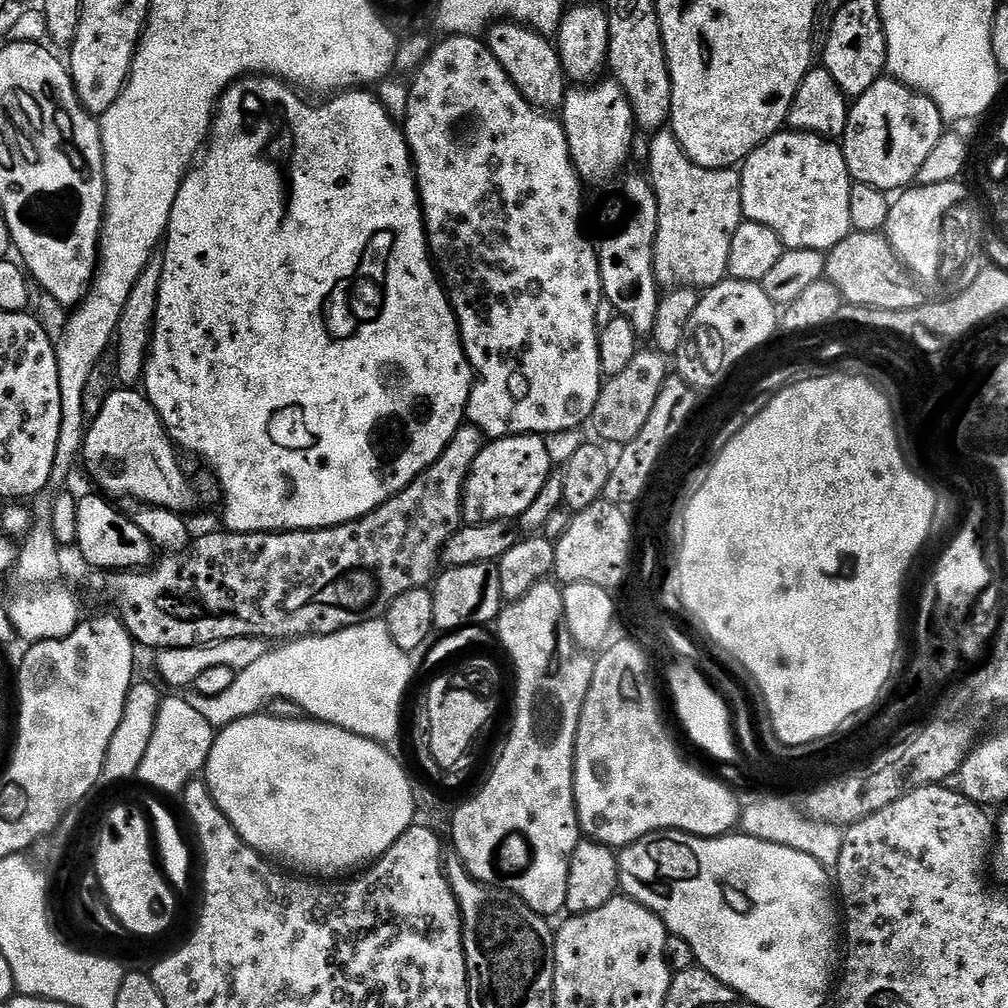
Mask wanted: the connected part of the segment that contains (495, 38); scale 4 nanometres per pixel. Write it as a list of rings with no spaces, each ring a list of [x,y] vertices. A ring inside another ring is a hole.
[[[496,22],[487,29],[486,43],[498,58],[518,91],[541,110],[556,110],[564,103],[566,77],[557,52],[557,45],[541,32],[519,22]]]

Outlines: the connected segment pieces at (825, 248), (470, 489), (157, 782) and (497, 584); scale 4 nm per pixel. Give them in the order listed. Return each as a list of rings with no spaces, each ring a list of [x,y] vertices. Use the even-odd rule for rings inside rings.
[[[781,130],[772,135],[762,146],[758,146],[742,162],[740,193],[744,207],[744,219],[770,226],[783,242],[785,249],[805,248],[815,252],[828,253],[842,238],[854,231],[850,214],[853,178],[848,173],[846,158],[839,143],[815,136],[813,132]]]
[[[543,435],[507,436],[485,443],[478,458],[474,458],[468,480],[464,483],[465,521],[469,525],[495,520],[515,521],[530,509],[553,471],[548,442]]]
[[[168,694],[159,701],[156,711],[156,721],[150,742],[142,757],[141,765],[135,774],[137,781],[141,780],[153,793],[166,788],[166,796],[176,798],[183,793],[185,786],[205,771],[207,756],[211,752],[214,737],[214,727],[198,714],[190,702],[180,694]]]
[[[484,562],[474,565],[447,567],[439,573],[432,586],[434,602],[433,629],[447,634],[457,628],[488,626],[499,617],[504,599],[497,563]]]

